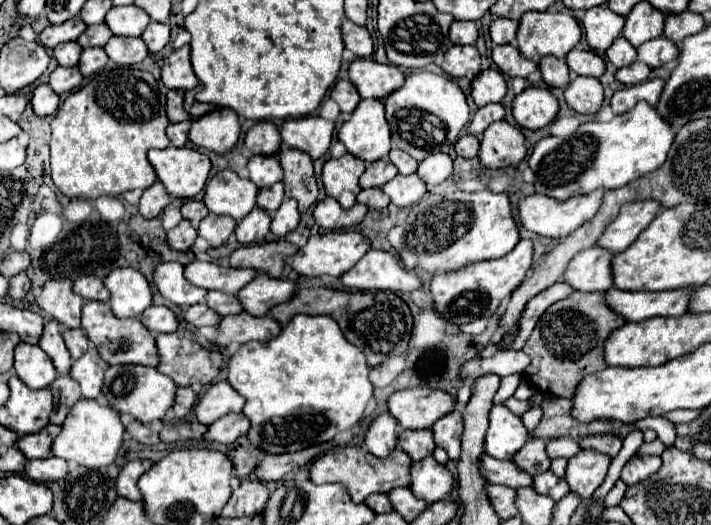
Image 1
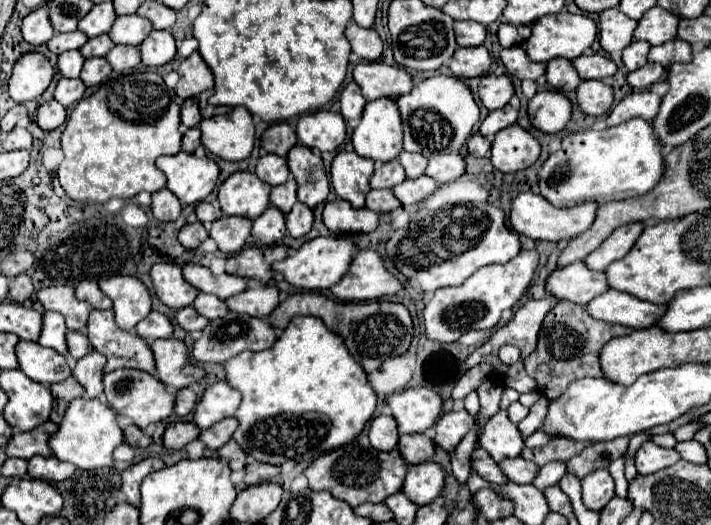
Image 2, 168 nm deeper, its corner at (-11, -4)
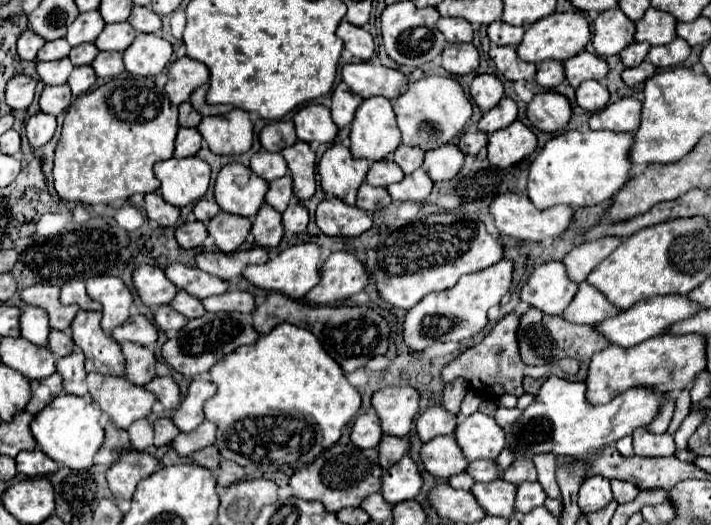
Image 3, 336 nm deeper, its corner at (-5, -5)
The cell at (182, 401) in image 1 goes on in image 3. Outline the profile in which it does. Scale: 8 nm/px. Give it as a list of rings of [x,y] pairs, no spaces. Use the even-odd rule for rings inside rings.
[[[155,376],[143,388],[153,392],[157,396],[157,400],[165,406],[165,410],[175,410],[179,406],[179,402],[181,402],[179,386],[175,384],[175,380],[171,376]]]

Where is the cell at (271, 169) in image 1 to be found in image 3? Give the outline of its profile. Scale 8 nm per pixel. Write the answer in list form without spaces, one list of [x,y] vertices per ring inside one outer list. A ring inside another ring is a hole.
[[[259,150],[251,158],[251,170],[261,178],[265,176],[267,182],[273,182],[273,180],[287,174],[287,162],[285,162],[285,158],[281,154]]]

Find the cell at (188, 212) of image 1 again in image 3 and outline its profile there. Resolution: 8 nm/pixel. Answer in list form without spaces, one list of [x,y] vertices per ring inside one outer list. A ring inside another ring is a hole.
[[[201,198],[201,200],[195,204],[195,208],[193,208],[195,218],[197,218],[199,222],[203,222],[203,224],[207,224],[217,212],[219,212],[217,202],[215,202],[215,200],[205,200],[205,198]]]

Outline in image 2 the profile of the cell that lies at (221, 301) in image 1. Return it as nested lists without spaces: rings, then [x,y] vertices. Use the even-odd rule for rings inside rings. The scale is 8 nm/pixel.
[[[199,293],[197,299],[195,299],[195,303],[193,303],[193,307],[201,315],[205,315],[207,319],[219,319],[219,317],[225,317],[229,313],[225,301],[221,301],[215,295],[207,295],[207,293]]]

